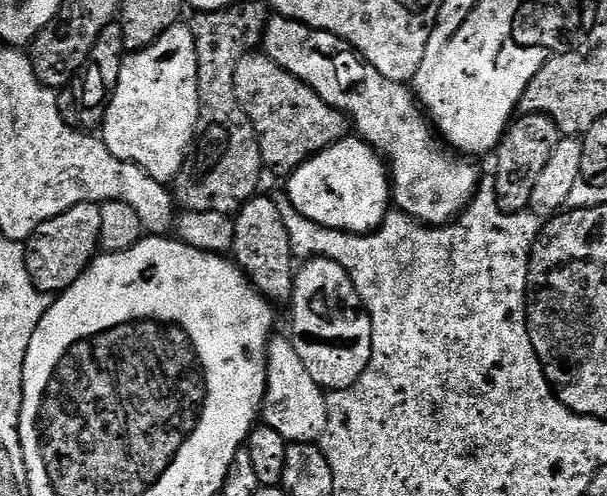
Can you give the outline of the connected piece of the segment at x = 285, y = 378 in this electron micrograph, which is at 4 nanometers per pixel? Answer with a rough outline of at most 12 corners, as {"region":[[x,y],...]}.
{"region":[[271,336],[261,420],[317,442],[326,393],[289,336]]}

